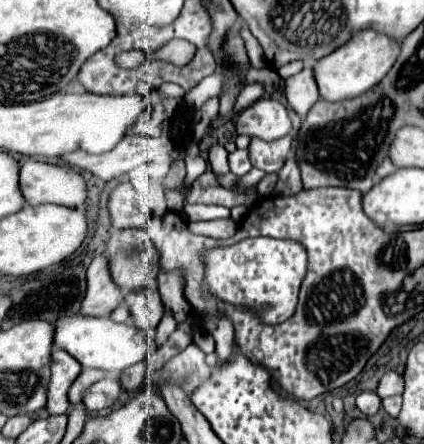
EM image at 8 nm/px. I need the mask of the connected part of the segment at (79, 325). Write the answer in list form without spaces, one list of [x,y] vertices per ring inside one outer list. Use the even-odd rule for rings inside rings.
[[[71,315],[61,317],[53,323],[53,347],[59,347],[73,355],[83,367],[107,369],[111,375],[119,375],[123,369],[139,363],[151,353],[151,343],[147,335],[131,323],[115,323],[109,317],[87,317],[87,315]]]

